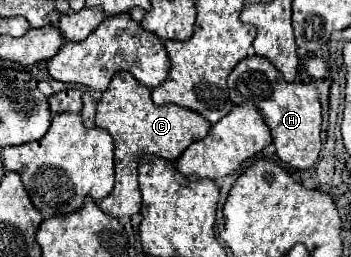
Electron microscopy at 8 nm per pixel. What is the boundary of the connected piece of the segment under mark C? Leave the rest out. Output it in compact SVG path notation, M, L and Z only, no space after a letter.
M120 71L112 77L108 89L102 93L102 99L98 101L98 113L96 113L96 125L106 129L112 139L114 139L114 167L116 167L116 183L114 183L114 189L112 193L100 201L100 209L112 217L132 217L136 213L140 213L140 205L142 205L142 195L140 195L140 189L138 189L138 161L136 157L140 153L152 153L152 155L158 155L162 159L168 159L168 161L174 161L182 155L182 151L194 143L194 141L200 141L206 137L208 129L210 129L210 123L198 115L196 111L188 111L184 107L178 107L178 105L154 105L152 99L150 99L150 89L146 89L142 83L138 83L128 71Z

